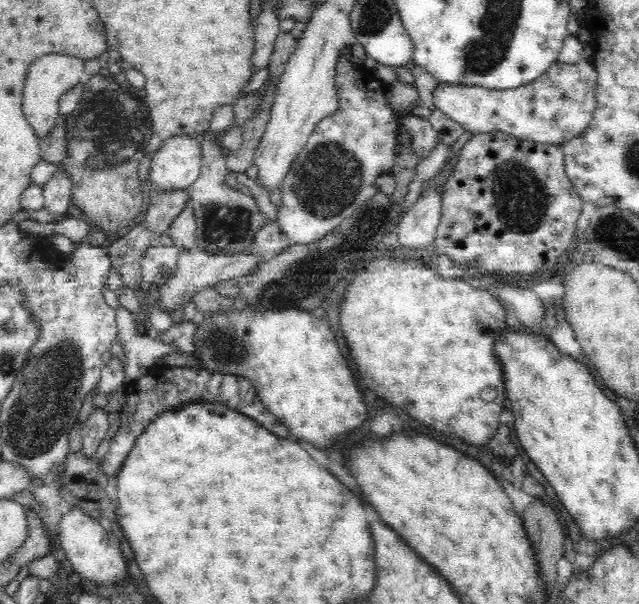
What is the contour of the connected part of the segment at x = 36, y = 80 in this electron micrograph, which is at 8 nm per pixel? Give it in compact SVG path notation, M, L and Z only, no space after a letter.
M56 53L40 56L28 67L27 75L24 76L22 108L24 118L34 129L38 140L47 137L52 132L60 115L59 102L61 96L64 96L67 90L85 78L83 70L84 60L80 57Z

